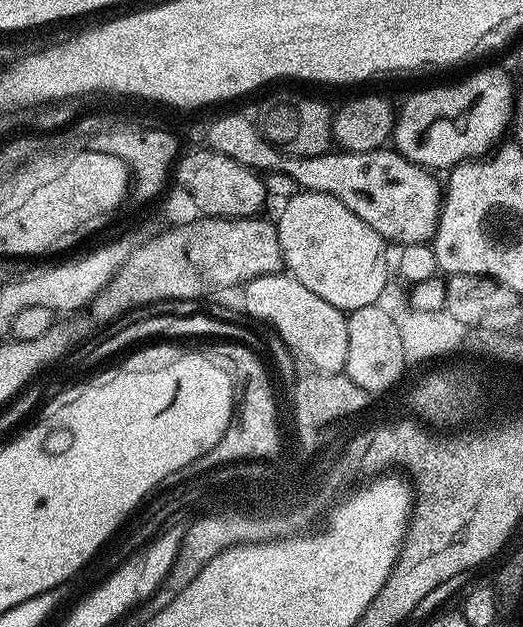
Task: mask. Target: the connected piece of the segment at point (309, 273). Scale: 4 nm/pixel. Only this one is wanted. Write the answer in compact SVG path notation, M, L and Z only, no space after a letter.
M308 190L294 194L292 198L282 203L283 211L277 217L279 228L279 251L283 253L284 267L291 277L296 278L309 292L317 292L321 300L329 300L337 309L350 312L357 308L373 306L381 288L385 287L389 279L387 273L387 249L388 243L361 216L349 212L341 200L337 200L328 194L321 192L309 192Z

